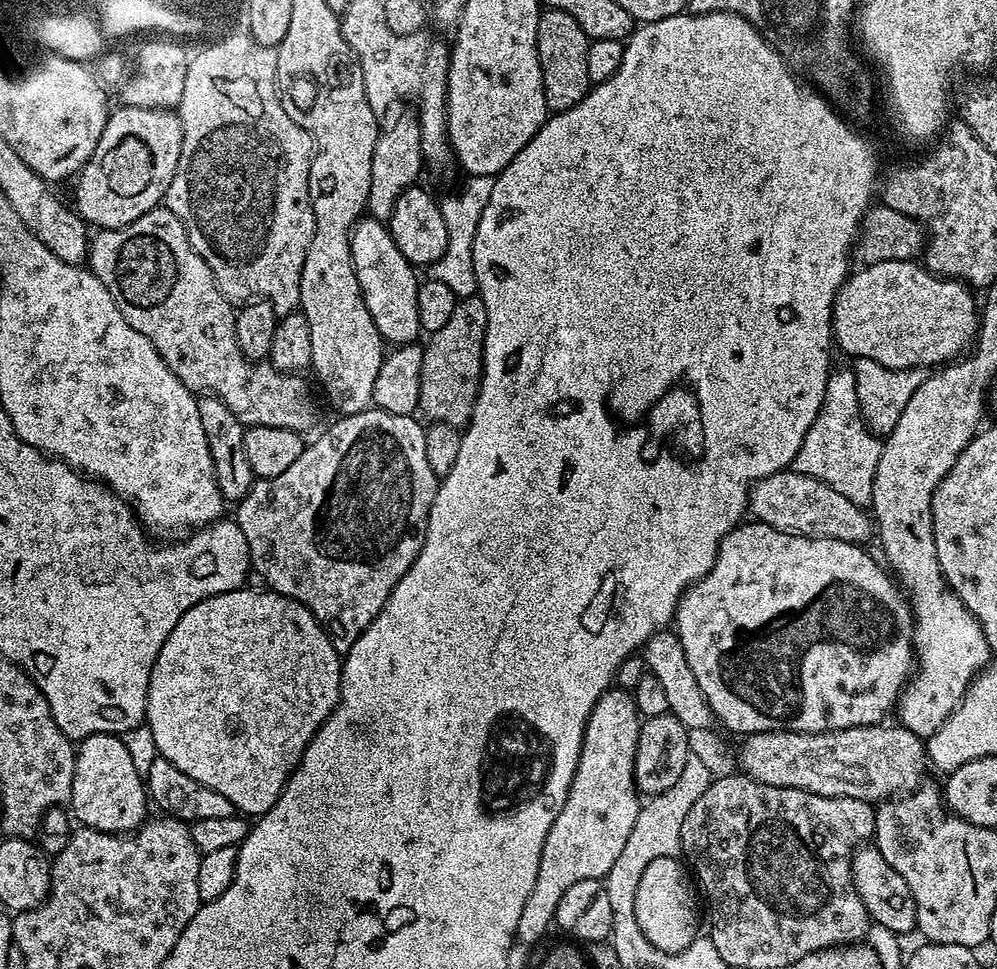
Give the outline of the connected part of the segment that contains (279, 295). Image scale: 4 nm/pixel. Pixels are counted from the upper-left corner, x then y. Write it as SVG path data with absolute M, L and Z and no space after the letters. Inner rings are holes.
M247 34L225 35L217 39L217 44L204 48L188 61L186 70L186 90L182 90L182 98L178 105L178 115L182 122L182 154L178 154L178 170L174 170L174 178L166 190L163 203L188 229L188 240L192 248L210 266L216 284L222 294L233 302L247 302L254 299L268 300L277 314L295 312L300 307L300 275L302 262L306 262L306 250L314 238L314 210L308 193L310 178L310 162L314 155L312 136L286 110L282 110L280 94L276 91L276 48L262 46Z

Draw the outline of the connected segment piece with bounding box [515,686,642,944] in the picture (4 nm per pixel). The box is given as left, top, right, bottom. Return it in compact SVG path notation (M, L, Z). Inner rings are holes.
M613 686L603 692L586 722L582 754L578 758L578 770L574 774L574 782L570 782L570 794L566 798L566 806L554 818L554 826L546 834L546 842L542 846L542 858L538 866L538 878L534 882L534 890L526 898L526 906L522 906L522 918L518 918L515 939L524 944L536 944L553 927L558 902L562 902L562 894L574 886L574 882L587 880L603 881L610 866L622 854L626 847L626 838L630 838L630 830L634 830L634 822L640 813L641 793L636 791L634 778L634 754L638 750L638 734L642 717L636 709L636 701L631 691Z

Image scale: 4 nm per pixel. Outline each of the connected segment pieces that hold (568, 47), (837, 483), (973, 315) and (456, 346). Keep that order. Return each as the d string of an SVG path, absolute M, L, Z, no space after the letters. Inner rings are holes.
M544 8L538 18L538 58L542 66L542 86L546 94L546 106L549 113L565 112L582 98L593 87L590 74L586 74L586 54L590 41L582 26L566 14L566 10Z
M837 367L830 376L830 391L824 396L818 418L810 426L791 467L797 472L828 483L830 487L848 498L860 509L867 509L872 502L874 474L878 458L882 458L884 440L868 429L860 413L856 374L851 367Z
M895 260L860 266L836 291L832 339L851 358L873 360L887 368L944 366L977 339L980 312L977 297L972 296L968 285L936 276L920 262Z
M480 295L466 296L457 299L446 326L427 337L428 344L423 345L419 411L425 412L429 421L446 422L446 426L459 429L467 425L480 393L487 325L486 306Z

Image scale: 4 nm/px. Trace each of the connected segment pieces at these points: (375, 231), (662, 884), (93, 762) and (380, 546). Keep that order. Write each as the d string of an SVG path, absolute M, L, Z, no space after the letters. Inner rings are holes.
M364 218L357 223L356 227L352 229L352 265L356 271L358 278L358 286L362 290L362 298L366 302L366 310L370 310L370 318L374 318L374 326L378 326L380 335L384 337L389 345L399 346L401 344L411 344L417 339L416 335L421 335L422 329L418 322L418 275L417 269L410 261L402 254L402 250L398 250L398 246L394 242L392 233L388 231L388 225L383 220L373 220L371 218Z
M659 856L654 862L650 862L650 866L642 874L642 882L638 882L636 887L634 914L638 918L638 926L642 930L642 934L646 934L646 938L650 942L654 942L654 946L658 950L663 952L681 952L686 950L686 946L690 946L690 942L694 942L694 938L701 931L702 904L698 899L698 888L690 875L689 869L677 857Z
M115 732L90 734L79 741L75 749L74 786L70 801L70 812L75 823L99 832L135 832L149 815L150 801L145 777L134 770L134 761L130 759L123 739Z
M369 406L363 412L355 412L349 416L341 415L336 419L340 420L334 421L313 444L311 441L302 450L302 454L298 454L298 459L287 470L282 470L282 474L257 479L243 500L235 505L234 519L242 534L246 534L246 546L250 546L251 571L255 575L257 572L268 583L265 585L271 591L280 596L289 596L311 610L316 621L324 628L324 633L332 639L334 650L347 654L350 646L354 646L356 639L364 633L366 626L370 626L370 622L378 618L394 586L398 586L398 582L410 570L410 566L414 566L426 538L428 515L438 487L438 477L434 470L430 470L430 462L426 459L425 425L419 424L415 415L390 414L381 408Z

